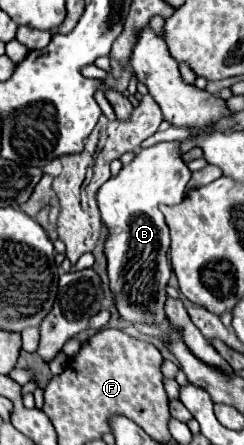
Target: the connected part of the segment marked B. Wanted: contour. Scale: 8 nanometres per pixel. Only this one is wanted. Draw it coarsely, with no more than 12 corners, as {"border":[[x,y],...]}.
{"border":[[178,142],[140,150],[96,194],[120,318],[162,324],[158,206],[192,176]]}

